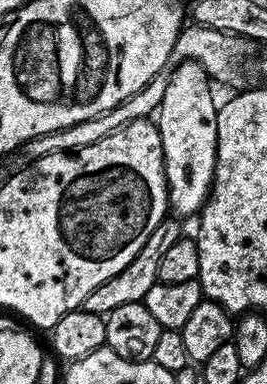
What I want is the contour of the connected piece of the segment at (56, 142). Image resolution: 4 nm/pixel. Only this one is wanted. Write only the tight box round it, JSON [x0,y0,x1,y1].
[17,24,249,165]

